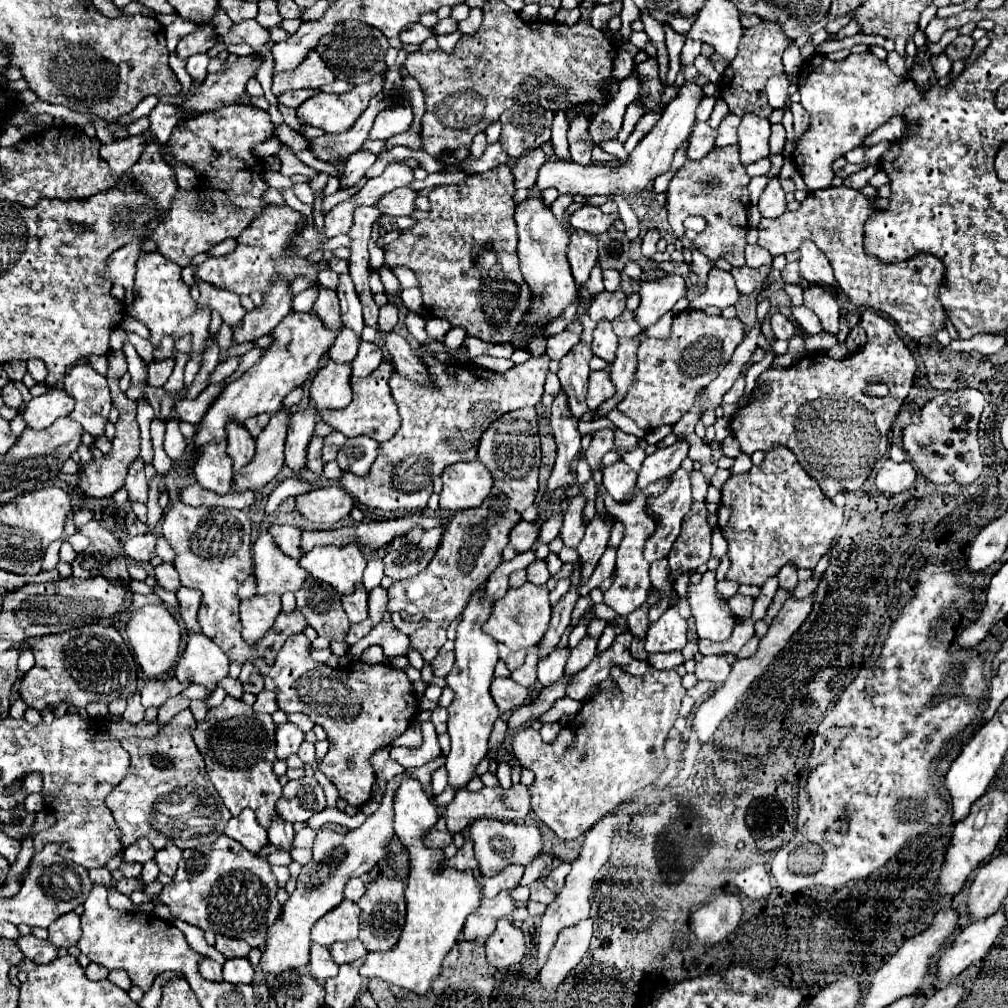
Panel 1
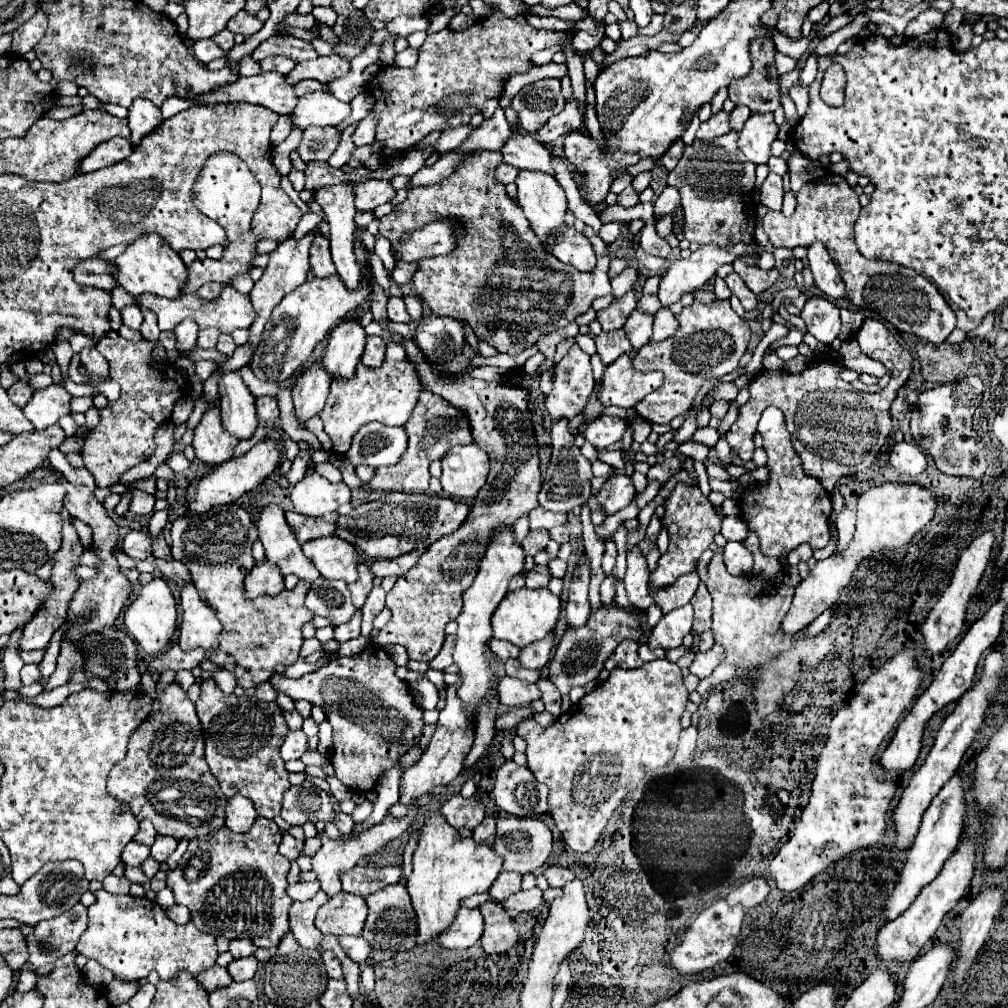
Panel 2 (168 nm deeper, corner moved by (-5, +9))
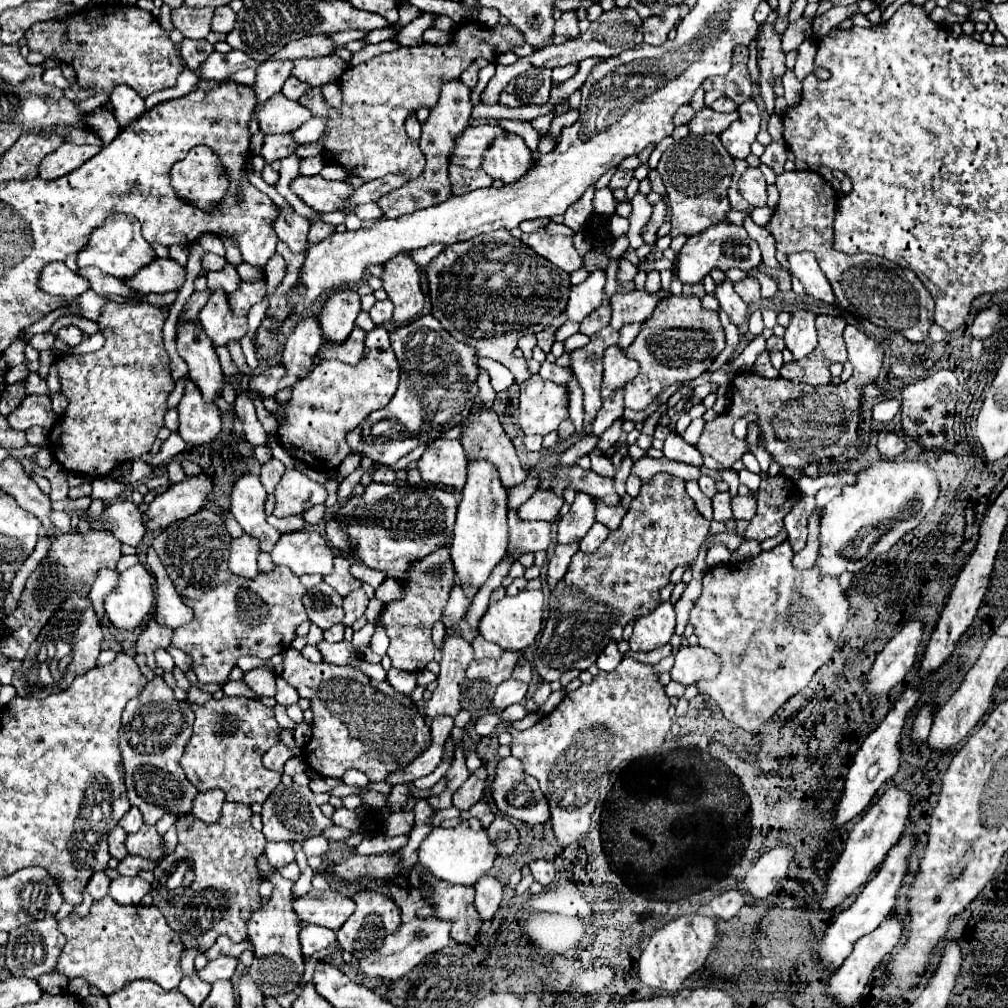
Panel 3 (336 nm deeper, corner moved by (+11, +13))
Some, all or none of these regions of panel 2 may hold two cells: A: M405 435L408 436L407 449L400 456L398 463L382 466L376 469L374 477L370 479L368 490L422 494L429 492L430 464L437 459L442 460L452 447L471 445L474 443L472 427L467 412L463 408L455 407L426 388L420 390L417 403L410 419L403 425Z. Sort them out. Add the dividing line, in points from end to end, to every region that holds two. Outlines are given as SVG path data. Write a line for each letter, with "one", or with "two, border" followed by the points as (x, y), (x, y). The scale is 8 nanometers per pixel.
A: one

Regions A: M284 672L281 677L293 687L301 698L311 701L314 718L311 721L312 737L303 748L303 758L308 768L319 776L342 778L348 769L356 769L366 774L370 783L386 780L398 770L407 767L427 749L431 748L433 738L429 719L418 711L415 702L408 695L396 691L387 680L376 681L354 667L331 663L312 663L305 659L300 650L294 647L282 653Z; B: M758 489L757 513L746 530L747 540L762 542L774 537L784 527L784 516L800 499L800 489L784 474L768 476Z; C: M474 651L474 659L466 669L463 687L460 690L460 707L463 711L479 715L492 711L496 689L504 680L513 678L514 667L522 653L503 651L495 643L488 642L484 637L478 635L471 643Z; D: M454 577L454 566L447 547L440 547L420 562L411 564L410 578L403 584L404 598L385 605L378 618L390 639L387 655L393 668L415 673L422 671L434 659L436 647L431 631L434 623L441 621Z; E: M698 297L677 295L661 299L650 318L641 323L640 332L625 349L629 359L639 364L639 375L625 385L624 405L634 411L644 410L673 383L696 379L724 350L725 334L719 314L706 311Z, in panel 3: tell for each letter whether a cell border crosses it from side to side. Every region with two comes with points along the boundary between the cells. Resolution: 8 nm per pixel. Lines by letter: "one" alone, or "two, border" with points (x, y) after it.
A: one
B: one
C: two, border (504, 653), (497, 658), (474, 658)
D: one
E: one

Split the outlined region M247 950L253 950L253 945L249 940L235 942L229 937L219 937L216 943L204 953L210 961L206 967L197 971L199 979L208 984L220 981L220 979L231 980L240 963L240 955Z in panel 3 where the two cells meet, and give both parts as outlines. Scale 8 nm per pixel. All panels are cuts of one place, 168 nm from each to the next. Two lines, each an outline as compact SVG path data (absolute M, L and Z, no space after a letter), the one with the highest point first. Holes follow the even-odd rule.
M221 936L216 940L216 943L204 953L204 955L206 955L210 961L218 959L220 956L239 959L240 955L247 950L253 950L253 945L249 940L235 942L229 937Z
M220 956L218 959L208 961L206 967L197 971L198 977L208 984L212 984L214 981L220 981L220 979L231 980L233 975L235 975L234 972L239 963L239 959Z

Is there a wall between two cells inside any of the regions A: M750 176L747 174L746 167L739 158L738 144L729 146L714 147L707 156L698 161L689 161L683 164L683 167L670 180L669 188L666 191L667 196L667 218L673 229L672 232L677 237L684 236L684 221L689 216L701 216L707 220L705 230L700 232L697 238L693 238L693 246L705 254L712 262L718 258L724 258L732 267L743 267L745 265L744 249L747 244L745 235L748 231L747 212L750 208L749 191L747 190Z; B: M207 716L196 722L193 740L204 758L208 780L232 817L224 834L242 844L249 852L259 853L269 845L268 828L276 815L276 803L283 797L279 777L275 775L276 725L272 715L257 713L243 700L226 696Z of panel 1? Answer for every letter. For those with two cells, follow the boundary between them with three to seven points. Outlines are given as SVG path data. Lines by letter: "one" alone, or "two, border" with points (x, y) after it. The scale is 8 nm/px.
A: one
B: two, border (232, 816), (237, 815), (243, 809), (249, 808), (254, 813), (258, 823), (267, 831)

